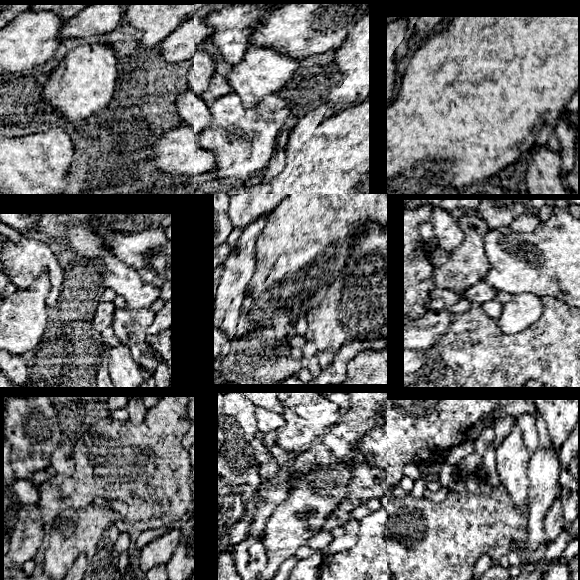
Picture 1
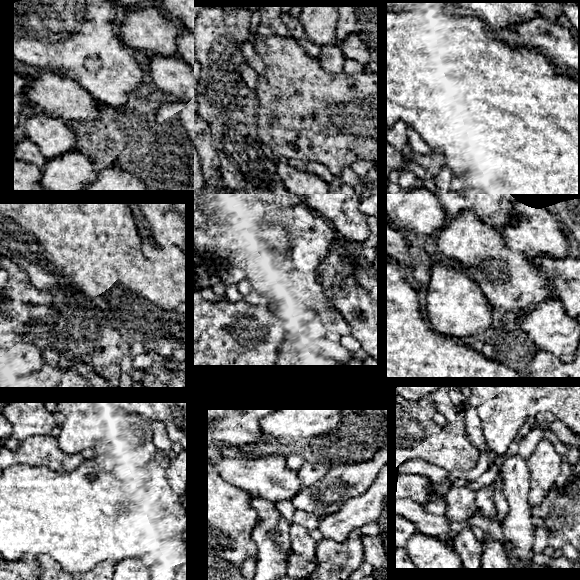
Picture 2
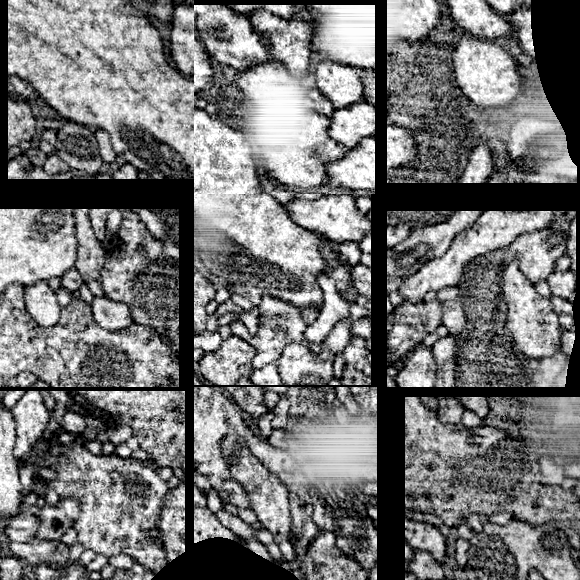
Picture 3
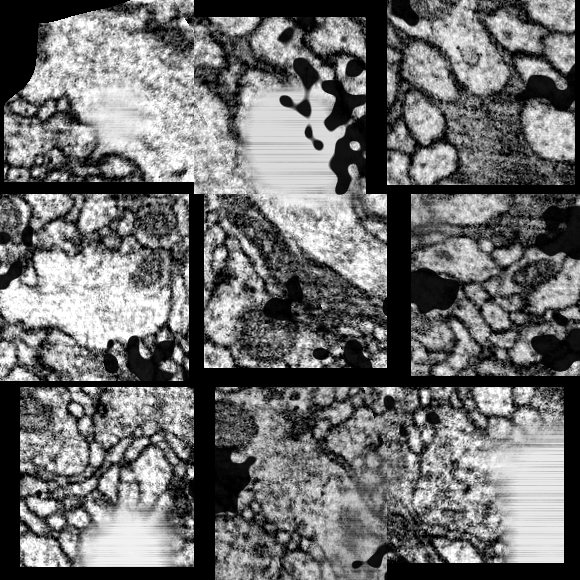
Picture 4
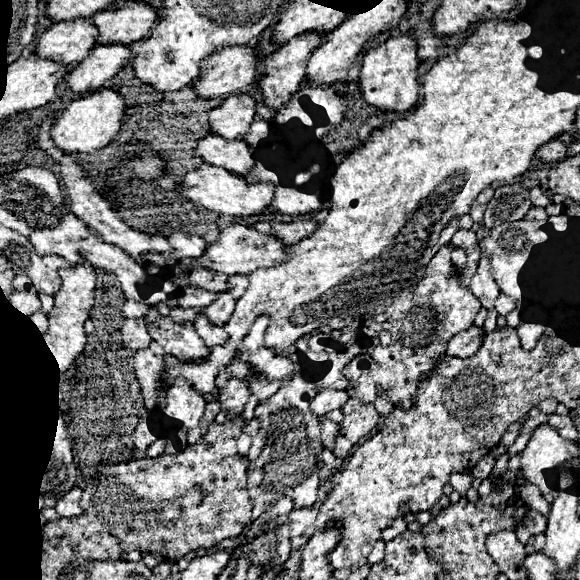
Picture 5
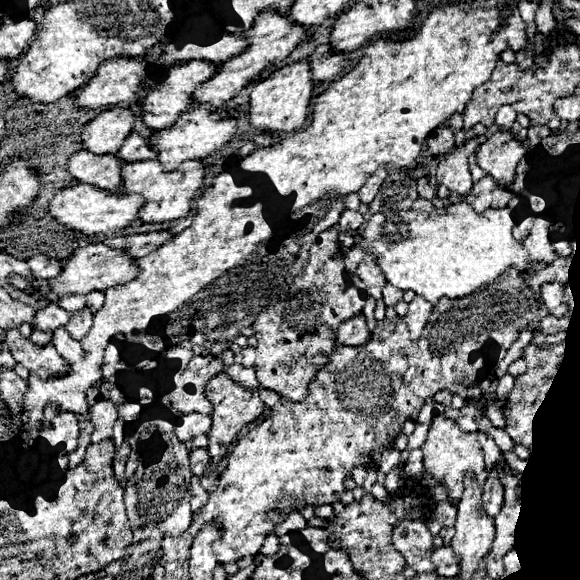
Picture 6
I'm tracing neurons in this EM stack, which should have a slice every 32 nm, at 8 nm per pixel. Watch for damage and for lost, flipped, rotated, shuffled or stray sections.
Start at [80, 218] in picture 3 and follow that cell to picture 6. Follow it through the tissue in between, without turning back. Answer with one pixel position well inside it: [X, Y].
[368, 271]

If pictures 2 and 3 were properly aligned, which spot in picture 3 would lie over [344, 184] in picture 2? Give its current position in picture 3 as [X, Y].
[460, 537]

